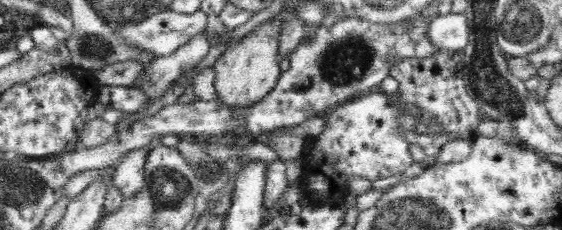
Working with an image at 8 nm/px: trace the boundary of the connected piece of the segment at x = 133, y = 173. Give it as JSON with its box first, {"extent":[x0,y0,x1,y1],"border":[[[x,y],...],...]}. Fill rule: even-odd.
{"extent":[112,137,160,203],"border":[[[158,137],[146,148],[124,155],[116,166],[112,182],[113,186],[120,190],[124,203],[142,192],[142,187],[145,187],[146,157],[154,147],[158,147],[160,144],[160,137]]]}

